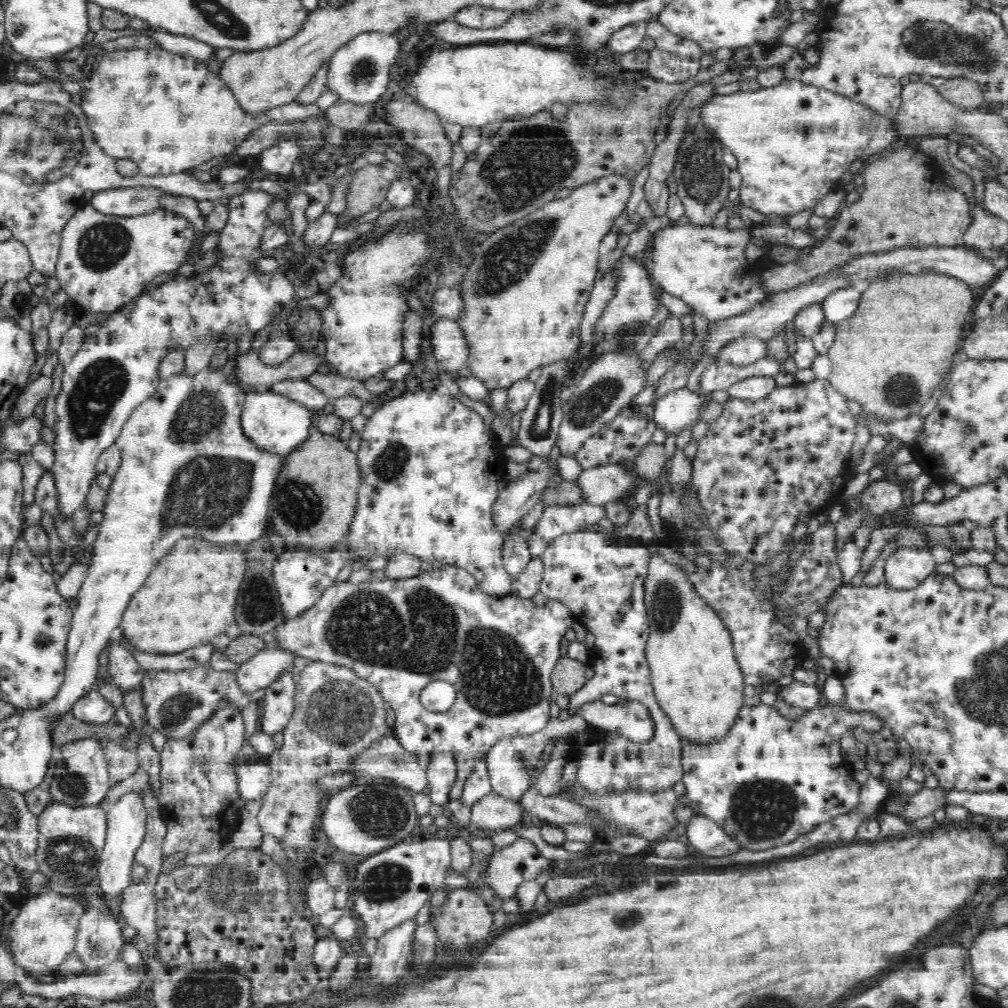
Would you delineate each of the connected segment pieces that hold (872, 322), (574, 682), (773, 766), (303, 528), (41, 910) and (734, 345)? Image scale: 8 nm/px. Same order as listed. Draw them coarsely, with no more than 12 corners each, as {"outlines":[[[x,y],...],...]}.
{"outlines":[[[870,283],[833,326],[829,382],[884,424],[952,370],[978,293]],[[564,657],[552,676],[555,696],[572,698],[586,686],[582,663]],[[744,705],[680,736],[684,797],[737,850],[786,846],[858,806],[839,740],[870,712],[791,721]],[[311,428],[275,482],[288,549],[332,551],[360,488],[357,454]],[[52,891],[7,921],[12,965],[36,984],[74,952],[85,903]],[[742,337],[724,347],[719,360],[739,367],[766,357],[767,344]]]}

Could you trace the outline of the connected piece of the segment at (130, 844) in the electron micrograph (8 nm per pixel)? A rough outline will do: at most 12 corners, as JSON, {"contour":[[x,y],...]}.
{"contour":[[140,792],[106,809],[97,890],[112,899],[132,884],[147,831]]}

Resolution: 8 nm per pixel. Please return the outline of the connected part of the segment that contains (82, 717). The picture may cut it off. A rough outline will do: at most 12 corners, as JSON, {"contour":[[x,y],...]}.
{"contour":[[96,689],[72,704],[72,717],[108,724],[115,709]]}

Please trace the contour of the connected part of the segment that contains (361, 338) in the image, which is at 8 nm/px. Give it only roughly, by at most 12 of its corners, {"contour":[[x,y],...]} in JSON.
{"contour":[[386,231],[349,252],[326,360],[364,382],[404,360],[399,293],[433,248]]}

